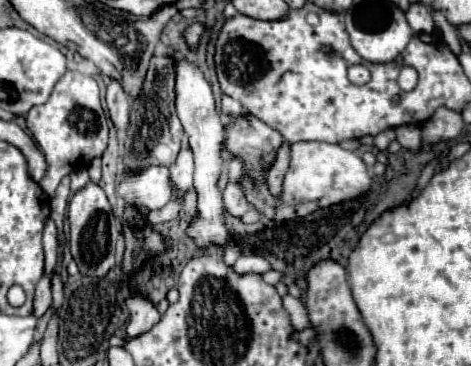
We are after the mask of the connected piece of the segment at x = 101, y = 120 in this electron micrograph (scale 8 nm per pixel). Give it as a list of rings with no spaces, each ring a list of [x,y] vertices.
[[[68,70],[54,86],[50,100],[32,108],[26,114],[26,126],[38,142],[40,150],[44,152],[44,158],[48,160],[48,172],[44,180],[40,180],[40,188],[50,198],[54,196],[56,186],[68,172],[88,166],[92,158],[102,156],[108,144],[108,120],[100,106],[98,84],[94,78],[78,70]]]

